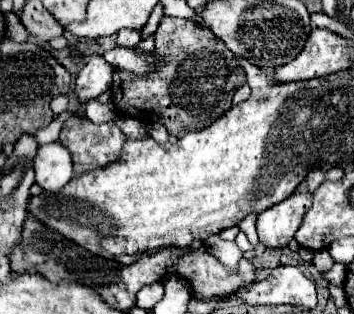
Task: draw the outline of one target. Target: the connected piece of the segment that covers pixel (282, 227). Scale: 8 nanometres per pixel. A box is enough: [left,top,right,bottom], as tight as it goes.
[257,180,311,248]

